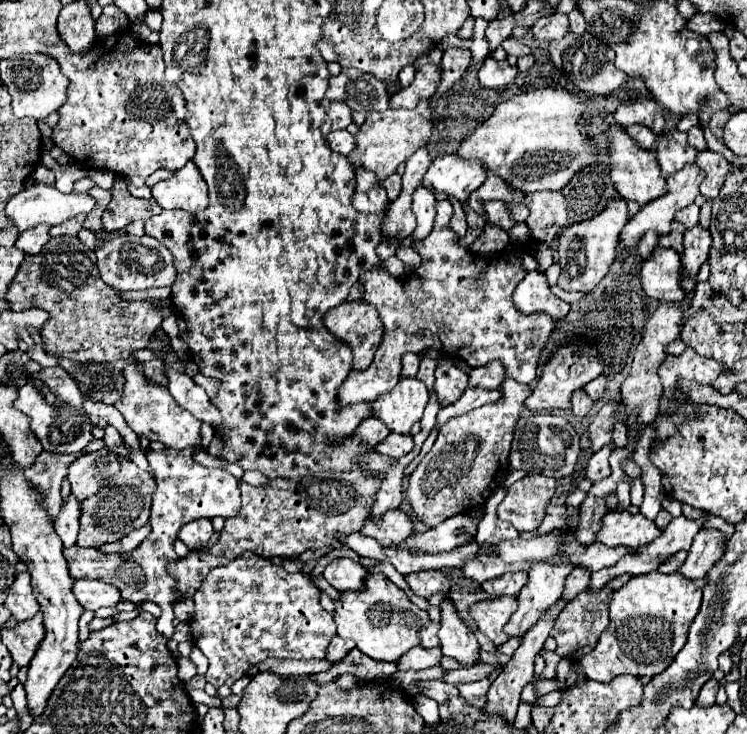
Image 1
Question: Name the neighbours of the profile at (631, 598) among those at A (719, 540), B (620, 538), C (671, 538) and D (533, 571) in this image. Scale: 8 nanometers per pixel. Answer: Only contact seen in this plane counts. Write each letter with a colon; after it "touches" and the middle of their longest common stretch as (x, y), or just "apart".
A: touches (690, 578)
B: apart
C: touches (644, 573)
D: apart

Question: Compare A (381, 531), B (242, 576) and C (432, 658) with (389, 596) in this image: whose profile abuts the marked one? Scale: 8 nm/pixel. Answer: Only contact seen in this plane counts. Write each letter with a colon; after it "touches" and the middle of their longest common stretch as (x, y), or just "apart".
A: apart
B: touches (334, 623)
C: touches (407, 650)

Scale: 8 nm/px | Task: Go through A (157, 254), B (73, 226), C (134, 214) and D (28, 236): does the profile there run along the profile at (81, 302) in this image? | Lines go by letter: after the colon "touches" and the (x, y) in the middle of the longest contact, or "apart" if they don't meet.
A: touches (100, 275)
B: touches (63, 235)
C: apart
D: touches (39, 252)

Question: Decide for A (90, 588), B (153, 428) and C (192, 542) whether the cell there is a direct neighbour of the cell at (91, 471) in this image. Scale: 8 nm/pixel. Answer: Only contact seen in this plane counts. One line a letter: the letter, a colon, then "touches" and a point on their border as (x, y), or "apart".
A: apart
B: apart
C: apart

